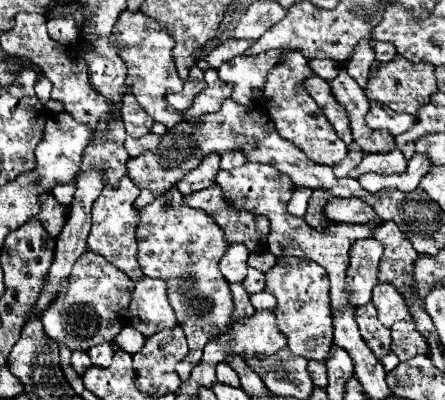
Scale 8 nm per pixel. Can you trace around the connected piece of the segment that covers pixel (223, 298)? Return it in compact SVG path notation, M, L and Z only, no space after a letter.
M172 188L164 192L164 196L158 196L156 202L140 210L136 238L142 272L146 276L166 280L170 304L178 316L178 324L186 334L190 350L204 348L208 340L214 340L218 332L226 330L232 322L230 288L218 270L218 262L228 250L224 232L216 228L212 216L188 208L180 190Z

